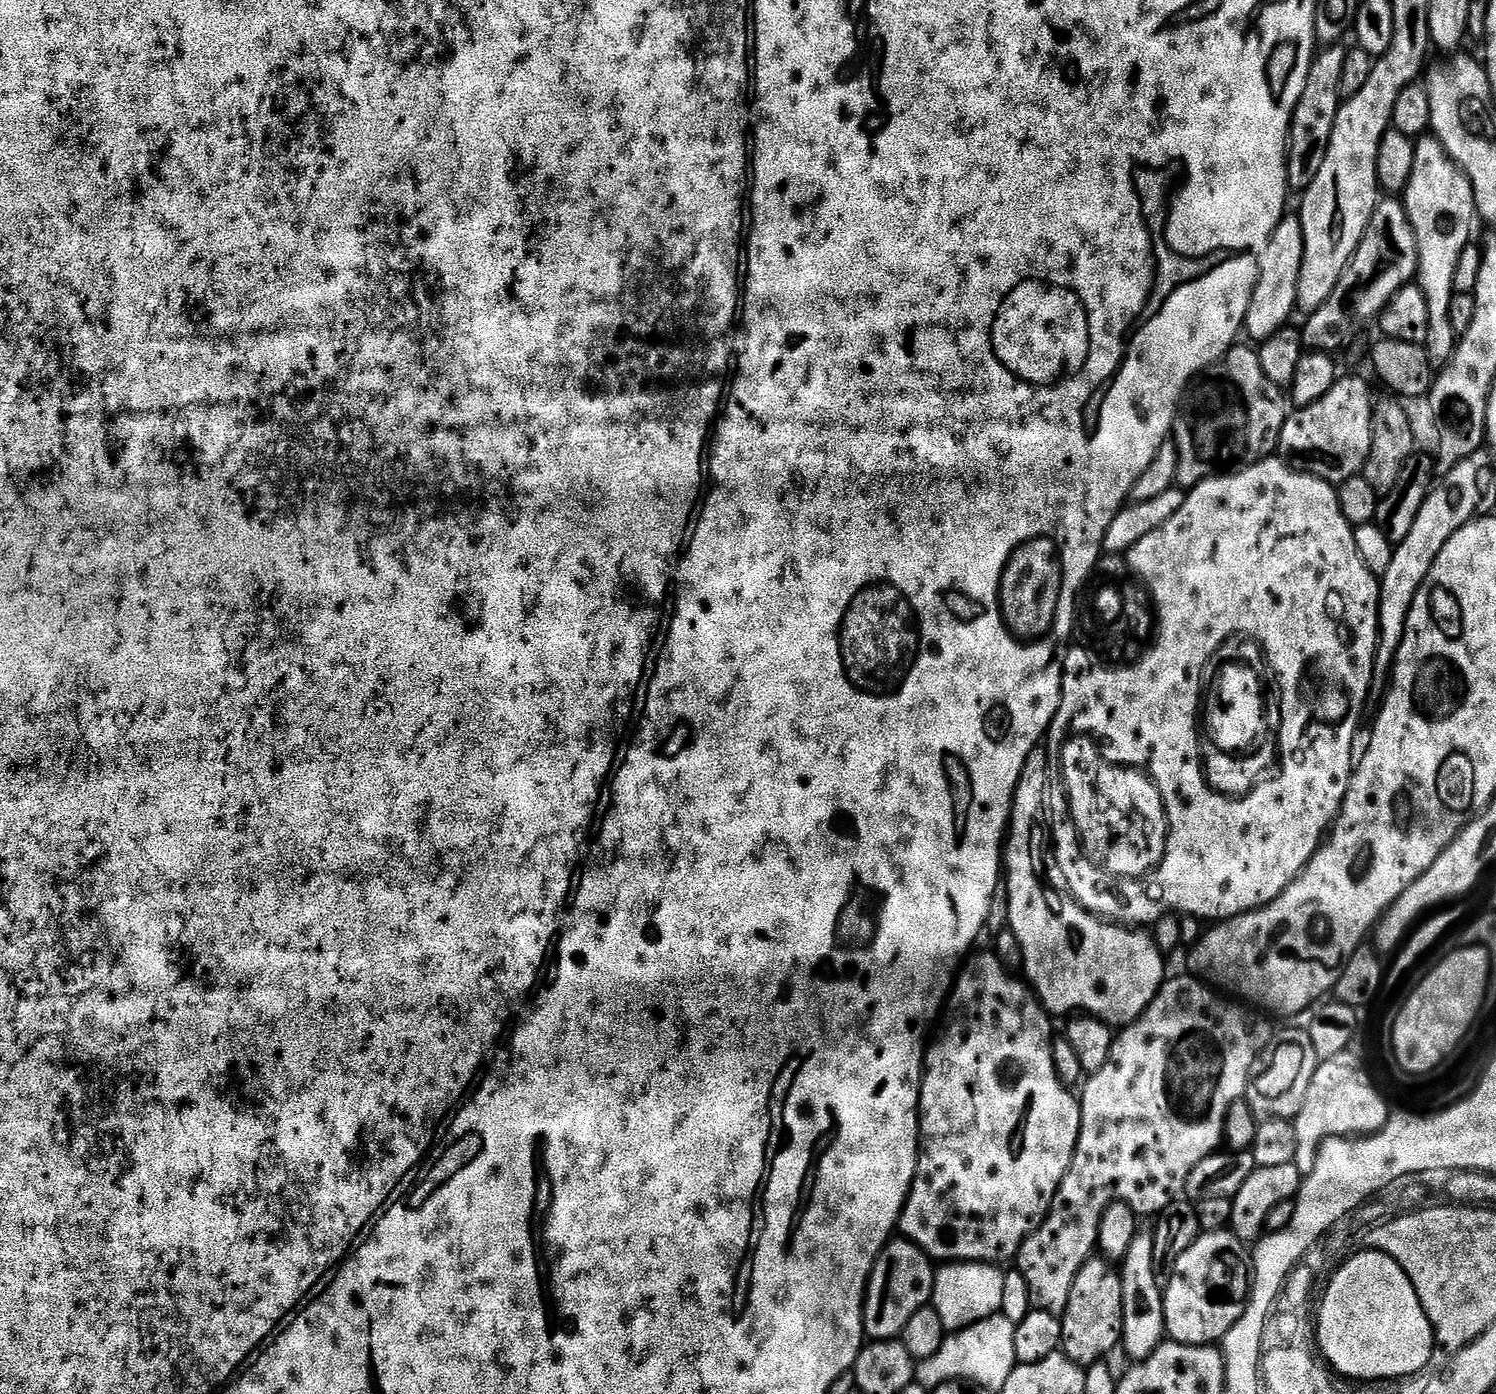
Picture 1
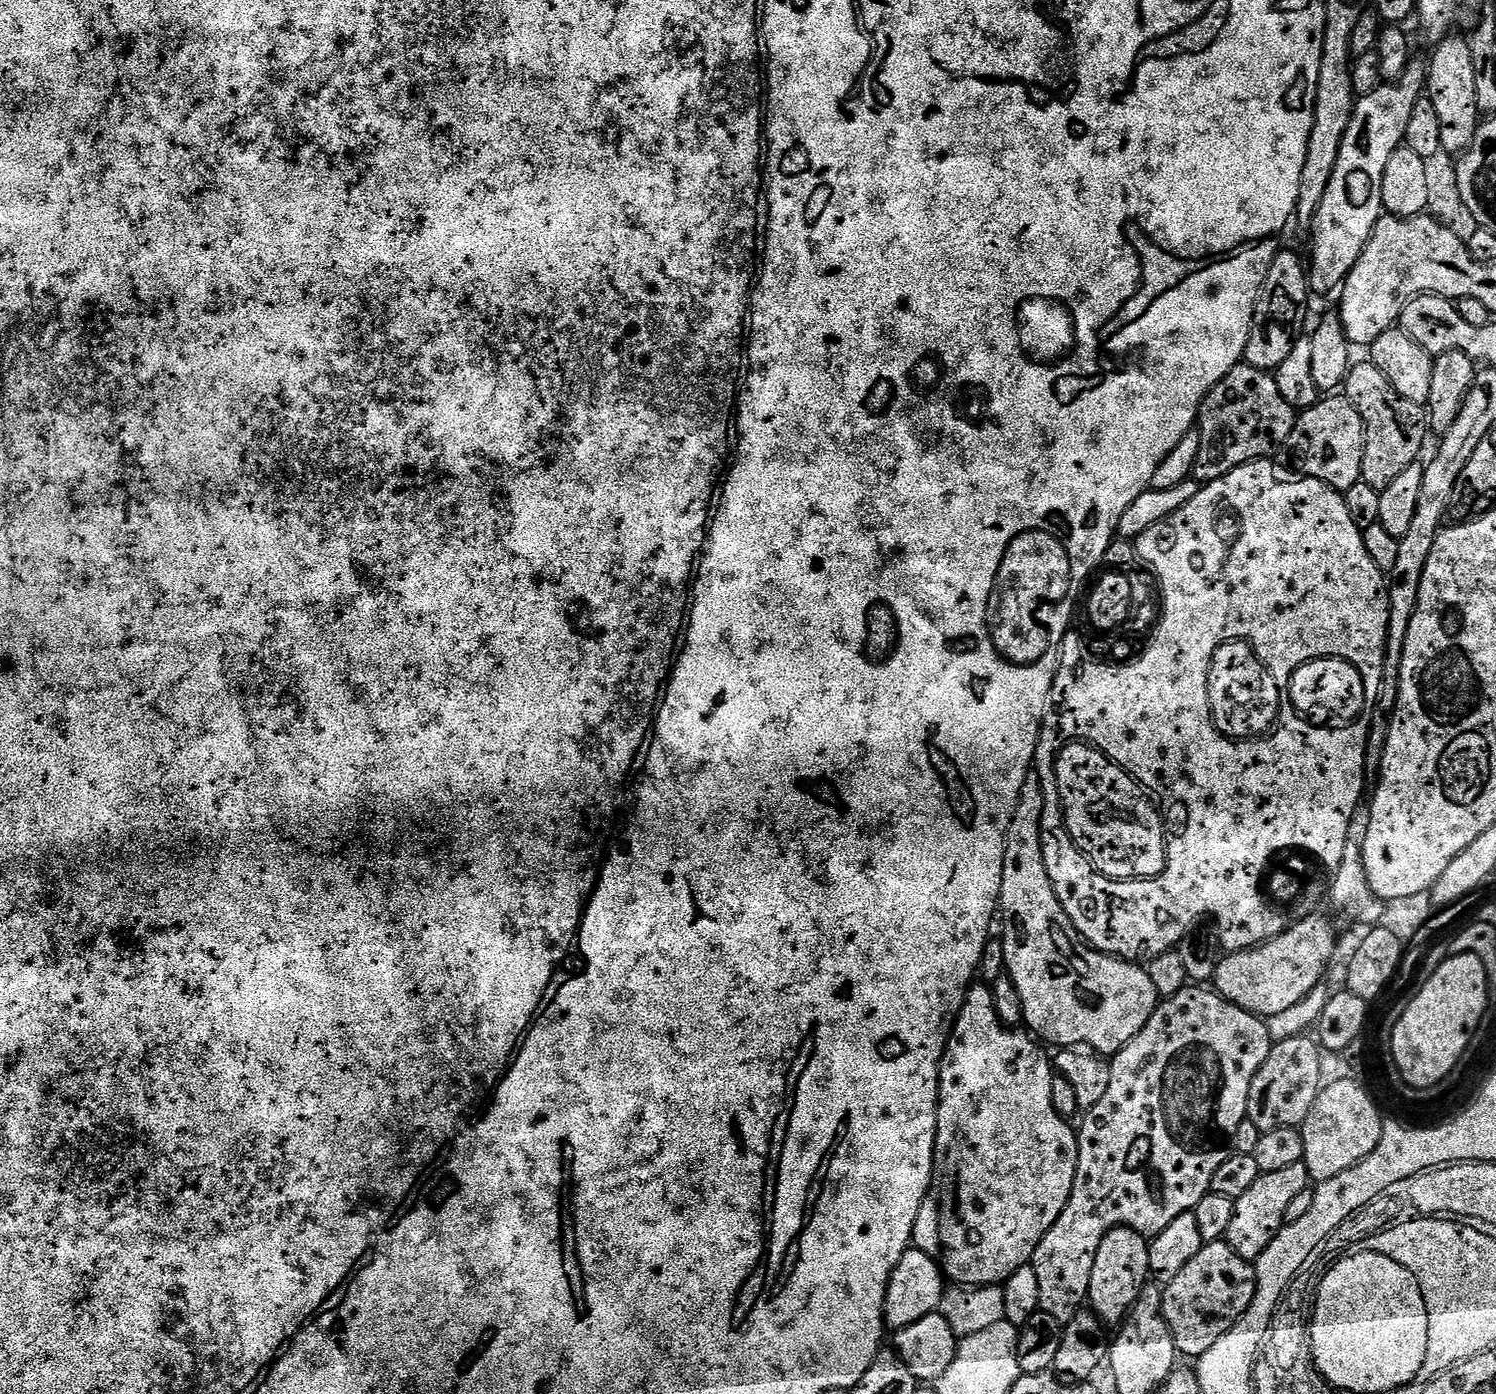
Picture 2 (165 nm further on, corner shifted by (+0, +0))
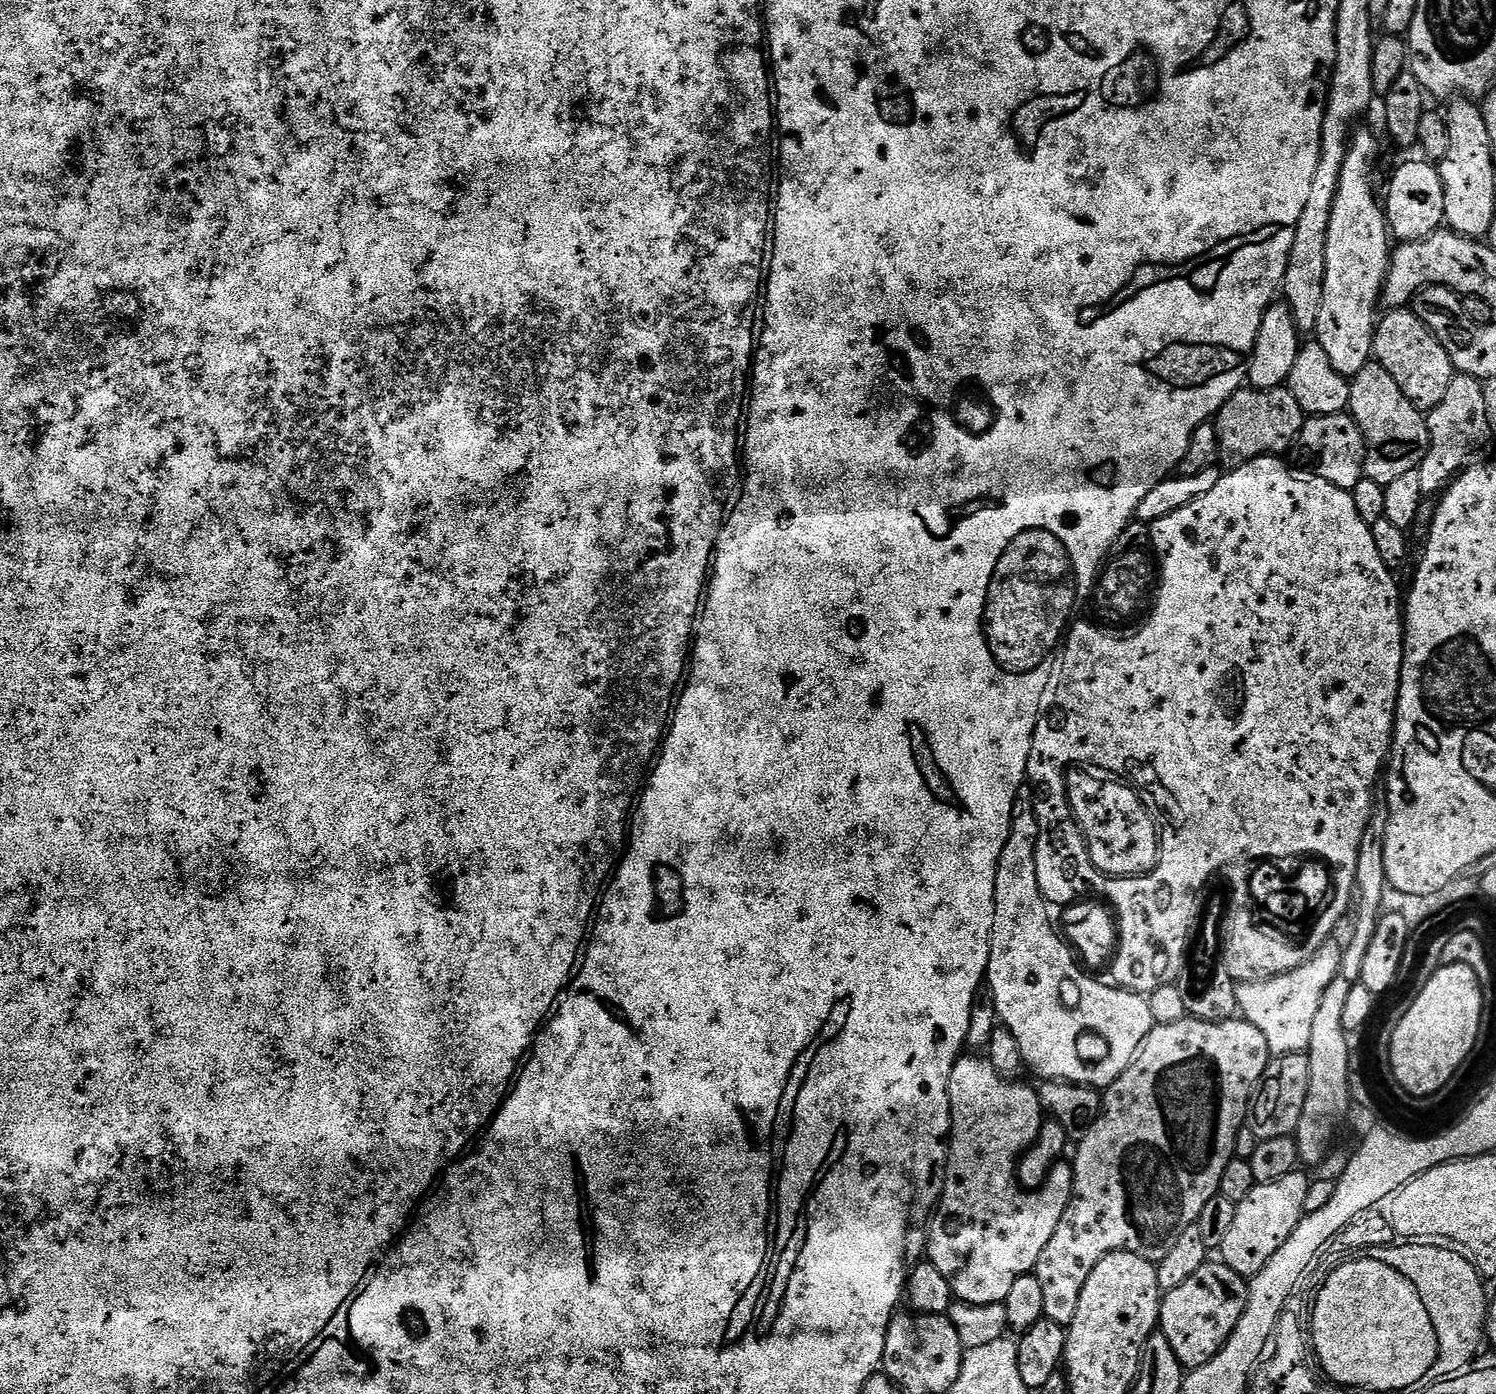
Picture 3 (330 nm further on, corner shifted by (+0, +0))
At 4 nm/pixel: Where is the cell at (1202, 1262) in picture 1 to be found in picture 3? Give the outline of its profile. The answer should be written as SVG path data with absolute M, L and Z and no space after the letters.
M1205 1262L1198 1274L1188 1278L1178 1290L1170 1290L1160 1301L1159 1331L1174 1346L1178 1362L1191 1370L1214 1359L1234 1334L1238 1318L1246 1310L1248 1280L1223 1262Z

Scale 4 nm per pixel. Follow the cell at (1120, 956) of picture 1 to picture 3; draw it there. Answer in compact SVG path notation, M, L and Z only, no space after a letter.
M1021 791L1014 806L1010 838L1002 850L998 866L986 988L996 1003L999 1023L1014 1034L1014 1042L1018 1042L1018 1050L1022 1050L1025 1065L1031 1071L1033 1068L1041 1081L1067 1080L1069 1084L1087 1084L1090 1088L1106 1090L1132 1065L1144 1040L1152 1032L1154 1021L1147 999L1141 993L1130 992L1108 982L1103 984L1087 976L1092 974L1081 967L1068 940L1061 935L1056 924L1056 928L1052 925L1052 916L1048 913L1050 905L1038 886L1036 843L1039 833L1033 793Z

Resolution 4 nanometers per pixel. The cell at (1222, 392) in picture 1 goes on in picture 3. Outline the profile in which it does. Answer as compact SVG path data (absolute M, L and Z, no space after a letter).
M1245 386L1238 389L1214 417L1218 430L1220 464L1231 470L1249 464L1254 458L1283 457L1284 451L1299 441L1305 419L1302 406L1298 406L1294 394L1290 394L1287 387L1262 390Z

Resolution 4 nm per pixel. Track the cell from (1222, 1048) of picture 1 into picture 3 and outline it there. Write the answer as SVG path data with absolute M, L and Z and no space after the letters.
M1185 1018L1153 1027L1132 1065L1103 1093L1098 1122L1079 1141L1072 1201L1034 1273L1042 1285L1044 1319L1065 1326L1074 1322L1082 1286L1106 1254L1133 1252L1159 1262L1186 1230L1199 1225L1202 1210L1220 1195L1222 1176L1236 1156L1238 1134L1249 1119L1250 1105L1269 1059L1262 1030L1243 1018L1220 1022Z

